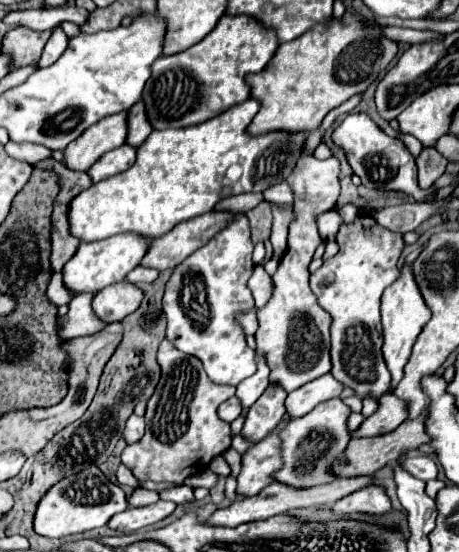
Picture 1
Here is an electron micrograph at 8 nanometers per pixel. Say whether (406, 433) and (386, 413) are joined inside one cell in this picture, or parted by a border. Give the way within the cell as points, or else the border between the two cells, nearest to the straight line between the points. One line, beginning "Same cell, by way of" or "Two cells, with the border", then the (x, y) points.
Two cells, with the border (353, 438), (384, 435), (384, 433), (394, 431), (404, 421), (409, 420)

